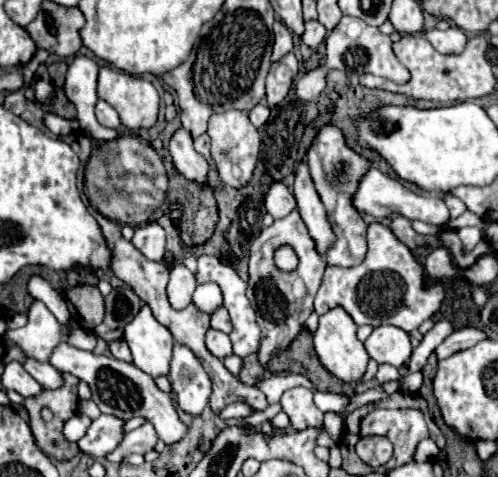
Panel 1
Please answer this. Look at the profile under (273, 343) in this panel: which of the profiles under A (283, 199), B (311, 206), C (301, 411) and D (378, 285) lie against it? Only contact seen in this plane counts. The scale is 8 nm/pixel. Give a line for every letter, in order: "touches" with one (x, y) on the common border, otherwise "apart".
A: touches (286, 215)
B: touches (310, 233)
C: apart
D: touches (318, 289)

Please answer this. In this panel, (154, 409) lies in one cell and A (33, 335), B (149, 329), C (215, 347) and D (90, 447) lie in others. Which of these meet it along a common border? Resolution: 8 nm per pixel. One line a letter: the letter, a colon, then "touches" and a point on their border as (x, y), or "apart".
A: touches (52, 348)
B: touches (143, 370)
C: apart
D: touches (112, 416)

